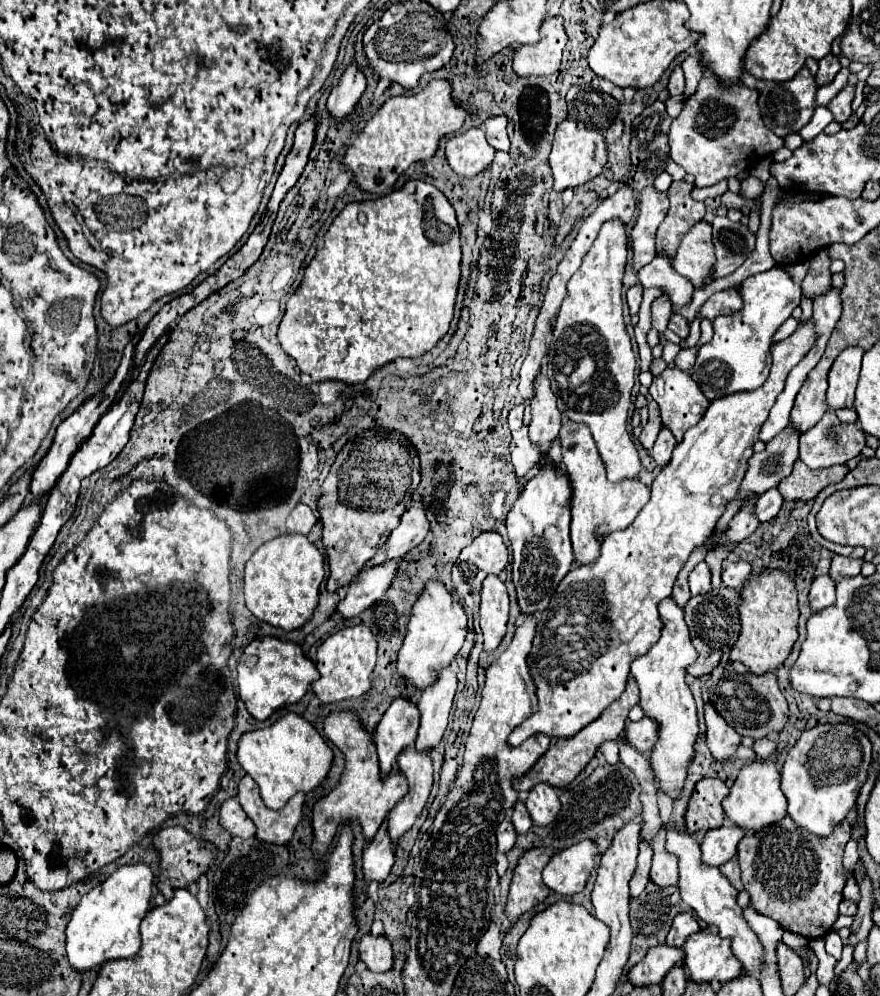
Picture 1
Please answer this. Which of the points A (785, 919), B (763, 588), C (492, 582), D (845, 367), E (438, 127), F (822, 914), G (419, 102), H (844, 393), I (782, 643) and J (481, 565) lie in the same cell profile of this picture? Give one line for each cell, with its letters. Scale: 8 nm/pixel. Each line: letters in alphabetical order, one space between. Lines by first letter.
A F
B I
C
D H
E G
J

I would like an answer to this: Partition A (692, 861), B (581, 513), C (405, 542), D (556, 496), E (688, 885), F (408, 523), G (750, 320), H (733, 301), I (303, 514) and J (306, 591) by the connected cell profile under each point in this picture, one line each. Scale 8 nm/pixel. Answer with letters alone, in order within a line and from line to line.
A E
B
C F
D
G
H
I
J

